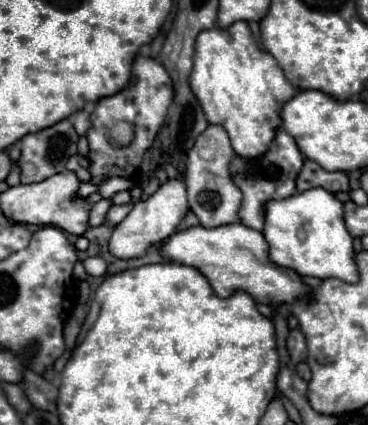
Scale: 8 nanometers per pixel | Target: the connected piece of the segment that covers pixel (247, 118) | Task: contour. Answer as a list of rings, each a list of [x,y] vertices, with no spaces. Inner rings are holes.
[[[236,22],[228,30],[212,28],[202,32],[196,38],[196,52],[194,52],[194,68],[190,74],[190,86],[196,94],[208,122],[216,122],[218,126],[224,126],[228,130],[228,136],[232,138],[232,150],[240,154],[240,158],[260,158],[264,150],[268,150],[268,142],[276,138],[276,130],[280,128],[280,106],[288,102],[288,98],[294,96],[294,88],[284,78],[284,72],[280,70],[278,62],[268,54],[262,52],[252,38],[252,32],[246,22]]]

